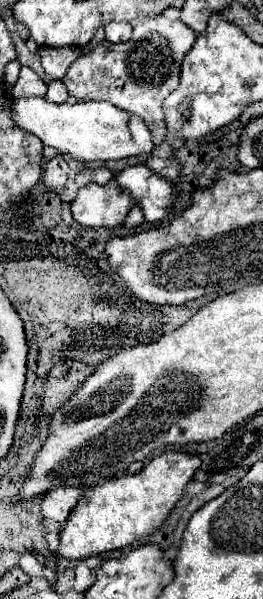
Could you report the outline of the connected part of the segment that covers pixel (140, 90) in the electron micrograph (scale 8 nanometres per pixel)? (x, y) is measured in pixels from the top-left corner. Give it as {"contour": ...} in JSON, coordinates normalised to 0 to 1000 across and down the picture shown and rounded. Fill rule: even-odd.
{"contour":[[[597,27],[551,40],[521,40],[513,57],[521,67],[475,73],[414,73],[392,67],[361,80],[323,77],[316,90],[262,110],[232,137],[255,144],[262,160],[285,160],[293,167],[407,167],[460,184],[513,187],[582,220],[589,240],[612,240],[635,224],[612,177],[681,140],[681,107],[726,83],[741,53],[681,33]]]}

